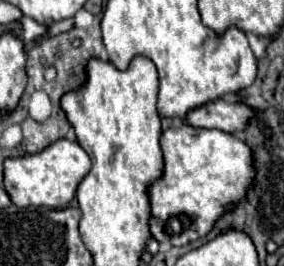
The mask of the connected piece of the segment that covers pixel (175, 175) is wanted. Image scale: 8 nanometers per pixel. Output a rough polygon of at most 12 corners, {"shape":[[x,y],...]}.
{"shape":[[169,127],[149,231],[205,237],[251,185],[231,133]]}

